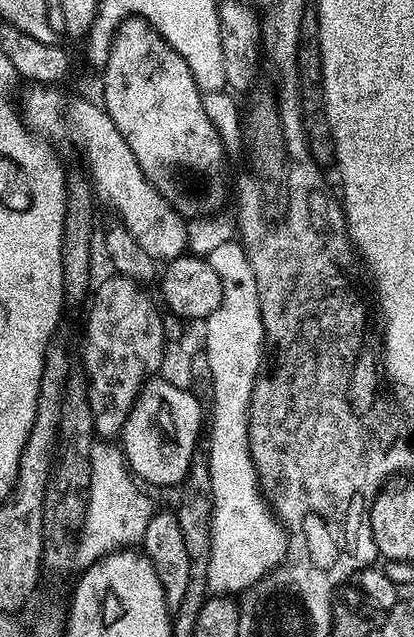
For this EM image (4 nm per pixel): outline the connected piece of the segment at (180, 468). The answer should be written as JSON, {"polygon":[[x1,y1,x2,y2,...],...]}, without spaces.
{"polygon":[[160,376,151,378,143,386,120,435,120,449,127,467,143,483,181,487,188,476,192,456,200,446,198,433,204,430,202,406,193,389,176,388,176,384,168,384,168,380]]}

